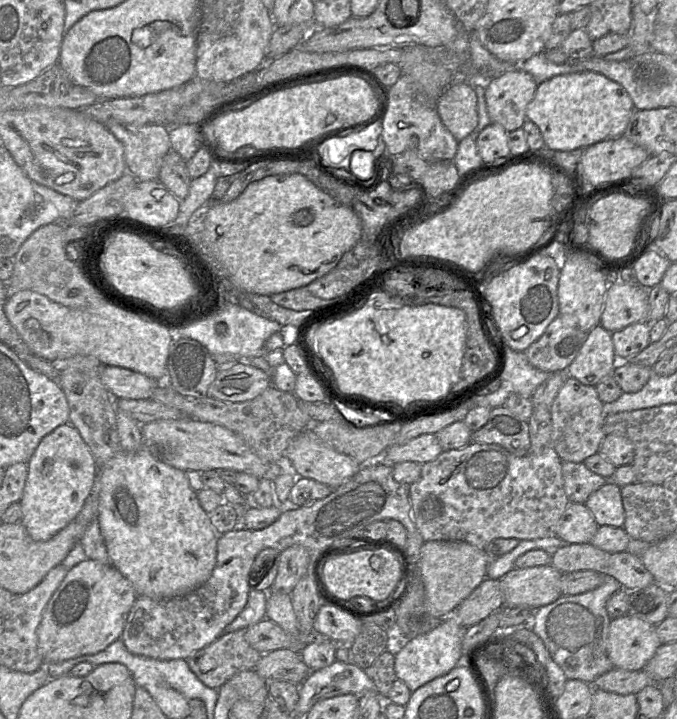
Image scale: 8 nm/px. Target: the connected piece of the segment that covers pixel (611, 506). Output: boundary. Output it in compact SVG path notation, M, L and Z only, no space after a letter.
M608 480L592 492L584 503L599 526L623 527L625 511L621 487Z

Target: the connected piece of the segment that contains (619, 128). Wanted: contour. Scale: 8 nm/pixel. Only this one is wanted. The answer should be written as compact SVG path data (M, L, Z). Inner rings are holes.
M580 71L580 72L559 74L538 84L533 99L527 105L526 119L529 119L539 127L541 134L544 138L545 147L547 149L571 151L577 148L586 148L602 140L612 139L623 135L634 111L635 107L632 98L630 97L628 92L622 87L621 84L609 79L605 75L598 72Z

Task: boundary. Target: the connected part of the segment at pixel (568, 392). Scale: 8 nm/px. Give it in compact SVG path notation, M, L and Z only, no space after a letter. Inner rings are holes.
M568 376L550 406L552 419L551 445L562 461L582 463L586 458L599 453L599 447L606 436L603 431L604 403L595 386L582 384Z

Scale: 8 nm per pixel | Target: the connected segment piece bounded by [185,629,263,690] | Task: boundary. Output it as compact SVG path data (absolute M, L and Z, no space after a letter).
M246 629L221 635L211 644L194 652L186 662L190 670L207 687L220 689L236 673L254 670L263 654L252 648L245 638Z

